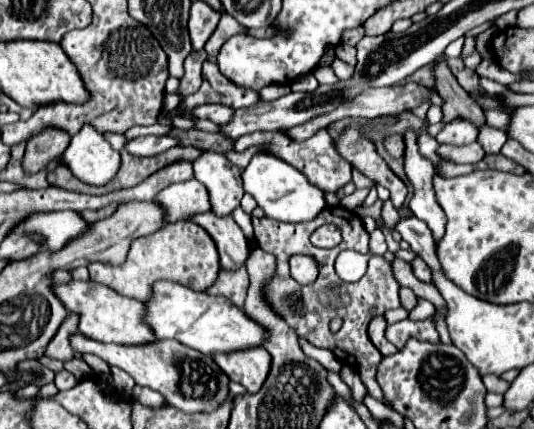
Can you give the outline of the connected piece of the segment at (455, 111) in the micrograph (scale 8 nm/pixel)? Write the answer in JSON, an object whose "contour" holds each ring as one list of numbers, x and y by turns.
{"contour":[[442,58,434,60,432,74,436,80,436,90,444,98,444,106,442,106,444,123,460,117,470,120,476,128,482,128,486,122,484,112,480,112,476,102,472,102,472,98,468,98,468,92,458,84,456,76,450,72,448,64]]}

